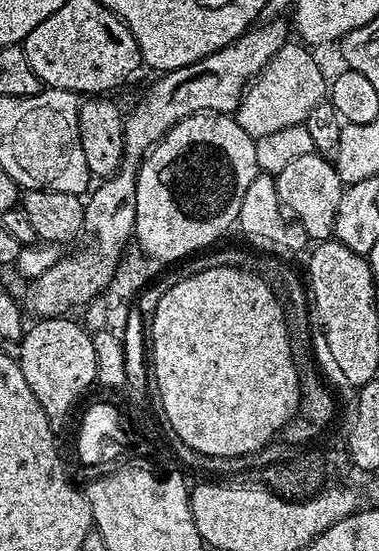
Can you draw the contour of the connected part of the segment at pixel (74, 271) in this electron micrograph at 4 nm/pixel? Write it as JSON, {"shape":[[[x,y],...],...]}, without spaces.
{"shape":[[[287,19],[269,20],[259,26],[253,26],[233,42],[224,48],[218,49],[214,54],[202,58],[193,64],[182,66],[173,72],[163,73],[144,92],[144,97],[137,102],[132,113],[127,113],[124,122],[124,161],[120,163],[120,169],[115,174],[101,179],[100,184],[91,189],[90,195],[84,204],[84,232],[92,239],[89,248],[81,250],[77,256],[63,255],[61,260],[46,274],[38,274],[38,278],[27,285],[28,293],[22,296],[22,304],[29,313],[33,312],[36,318],[51,318],[54,316],[67,317],[75,308],[83,309],[91,305],[99,292],[106,293],[112,287],[115,271],[124,260],[128,243],[131,245],[136,230],[136,207],[138,206],[138,194],[136,193],[136,173],[140,171],[140,161],[148,155],[152,145],[157,144],[166,133],[178,122],[182,122],[187,116],[196,116],[200,112],[218,112],[221,114],[235,113],[240,99],[244,96],[248,85],[264,71],[264,67],[271,62],[274,54],[282,50],[284,44],[290,40],[290,24]]]}

